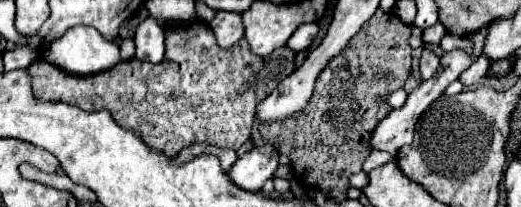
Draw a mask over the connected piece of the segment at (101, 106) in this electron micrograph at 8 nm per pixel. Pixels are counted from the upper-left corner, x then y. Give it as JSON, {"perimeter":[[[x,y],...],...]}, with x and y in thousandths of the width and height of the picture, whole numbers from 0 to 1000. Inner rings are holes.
{"perimeter":[[[388,97],[315,126],[319,271],[307,309],[265,280],[223,309],[180,367],[138,367],[88,290],[54,319],[73,483],[131,493],[157,531],[207,531],[238,618],[273,657],[288,725],[334,763],[361,696],[407,696],[457,725],[480,667],[491,502],[568,338],[568,251],[553,222],[518,271],[480,251],[472,184],[445,232],[422,232],[411,155]]]}

